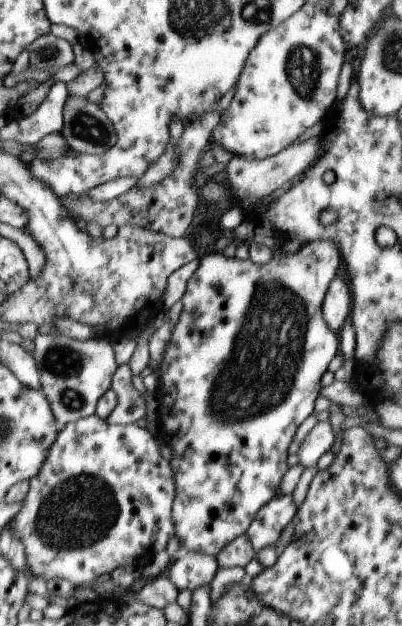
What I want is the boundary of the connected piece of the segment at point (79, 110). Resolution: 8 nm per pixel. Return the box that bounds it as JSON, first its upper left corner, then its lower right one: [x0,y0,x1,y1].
[60,95,117,155]

